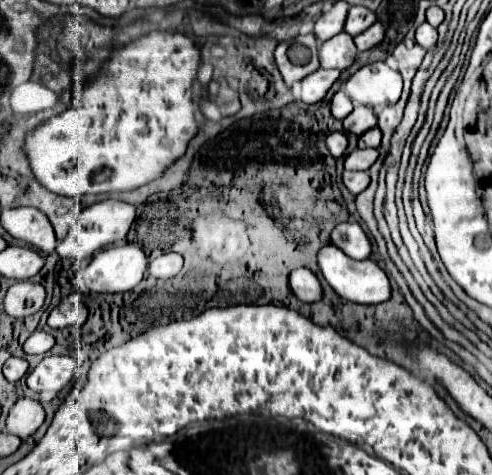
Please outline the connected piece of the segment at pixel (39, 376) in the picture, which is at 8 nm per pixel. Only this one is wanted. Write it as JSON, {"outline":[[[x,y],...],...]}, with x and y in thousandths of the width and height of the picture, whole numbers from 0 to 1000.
{"outline":[[[91,749],[71,779],[55,792],[55,813],[67,825],[108,825],[116,829],[132,817],[152,787],[152,758],[144,749]]]}

